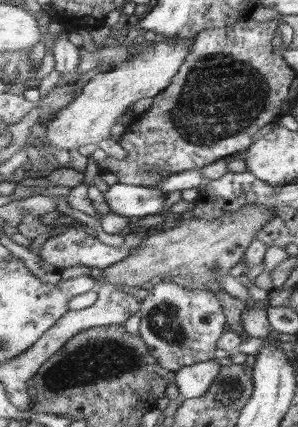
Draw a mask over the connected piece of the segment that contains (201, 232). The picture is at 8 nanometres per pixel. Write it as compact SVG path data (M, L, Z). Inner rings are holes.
M249 204L242 210L233 212L231 216L221 216L221 218L194 217L185 220L165 232L147 238L140 250L132 252L126 260L104 269L102 279L114 286L122 284L142 288L166 279L168 275L181 278L192 275L195 285L218 294L227 314L229 328L239 332L246 339L250 336L243 327L242 316L244 316L246 307L250 306L250 302L240 301L238 298L224 293L220 281L224 275L229 274L234 266L240 264L246 250L255 242L256 234L264 226L268 226L274 217L275 214L269 206ZM212 273L218 276L212 276Z

